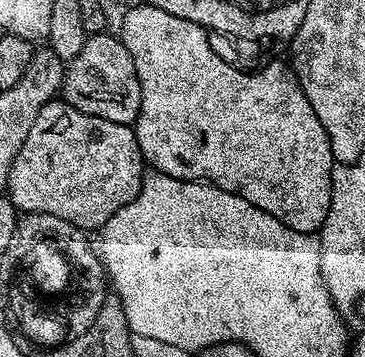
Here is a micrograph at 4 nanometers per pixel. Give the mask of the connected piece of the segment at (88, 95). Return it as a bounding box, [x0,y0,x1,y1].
[60,34,141,125]

